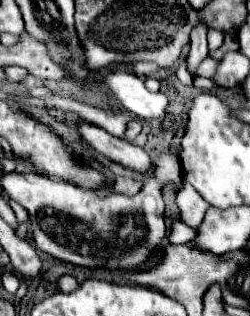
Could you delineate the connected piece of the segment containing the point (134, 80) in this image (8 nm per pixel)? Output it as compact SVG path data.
M110 72L102 78L104 86L108 88L108 96L116 100L122 108L134 112L142 120L154 120L164 118L166 106L170 104L168 96L164 92L148 92L144 86L144 80L130 72Z

